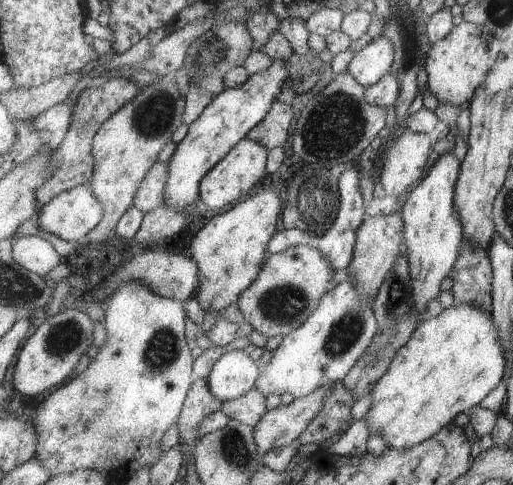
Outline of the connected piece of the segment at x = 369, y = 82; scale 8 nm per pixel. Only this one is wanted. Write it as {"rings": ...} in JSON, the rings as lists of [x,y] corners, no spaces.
{"rings":[[[383,35],[355,54],[346,71],[369,88],[390,74],[395,60],[394,44]]]}

